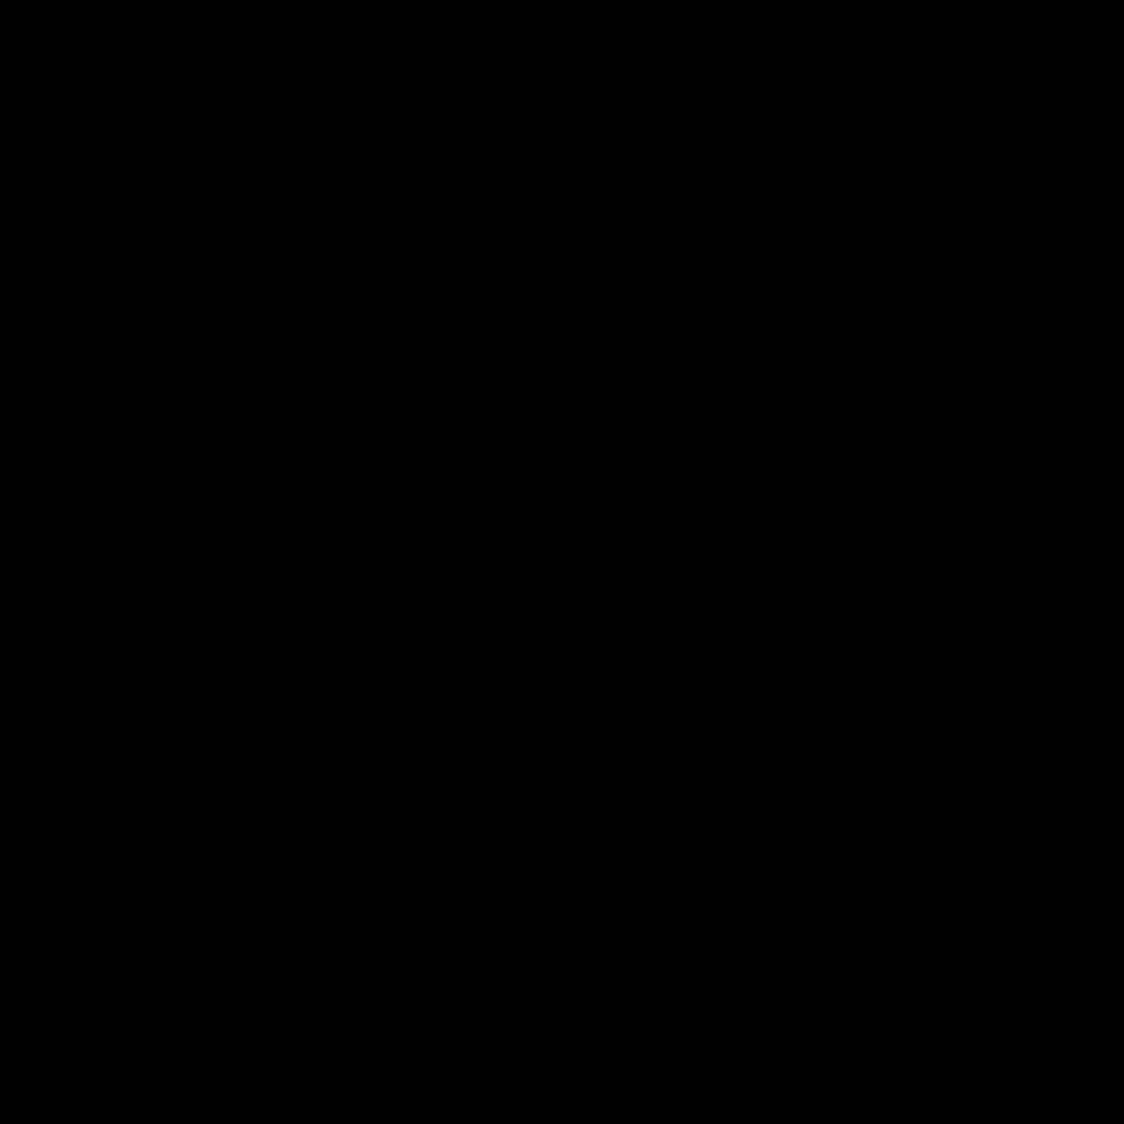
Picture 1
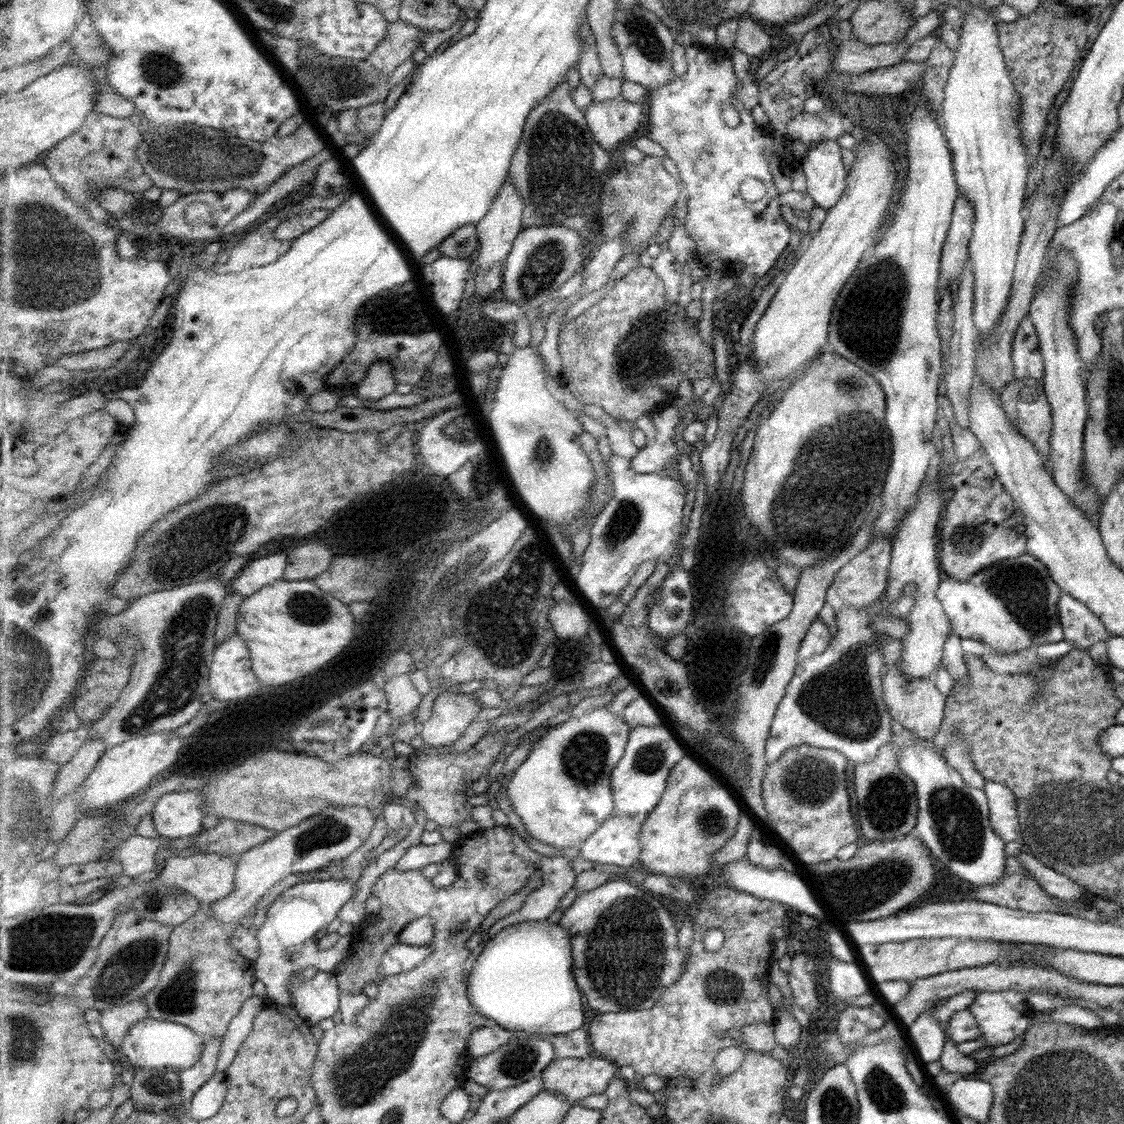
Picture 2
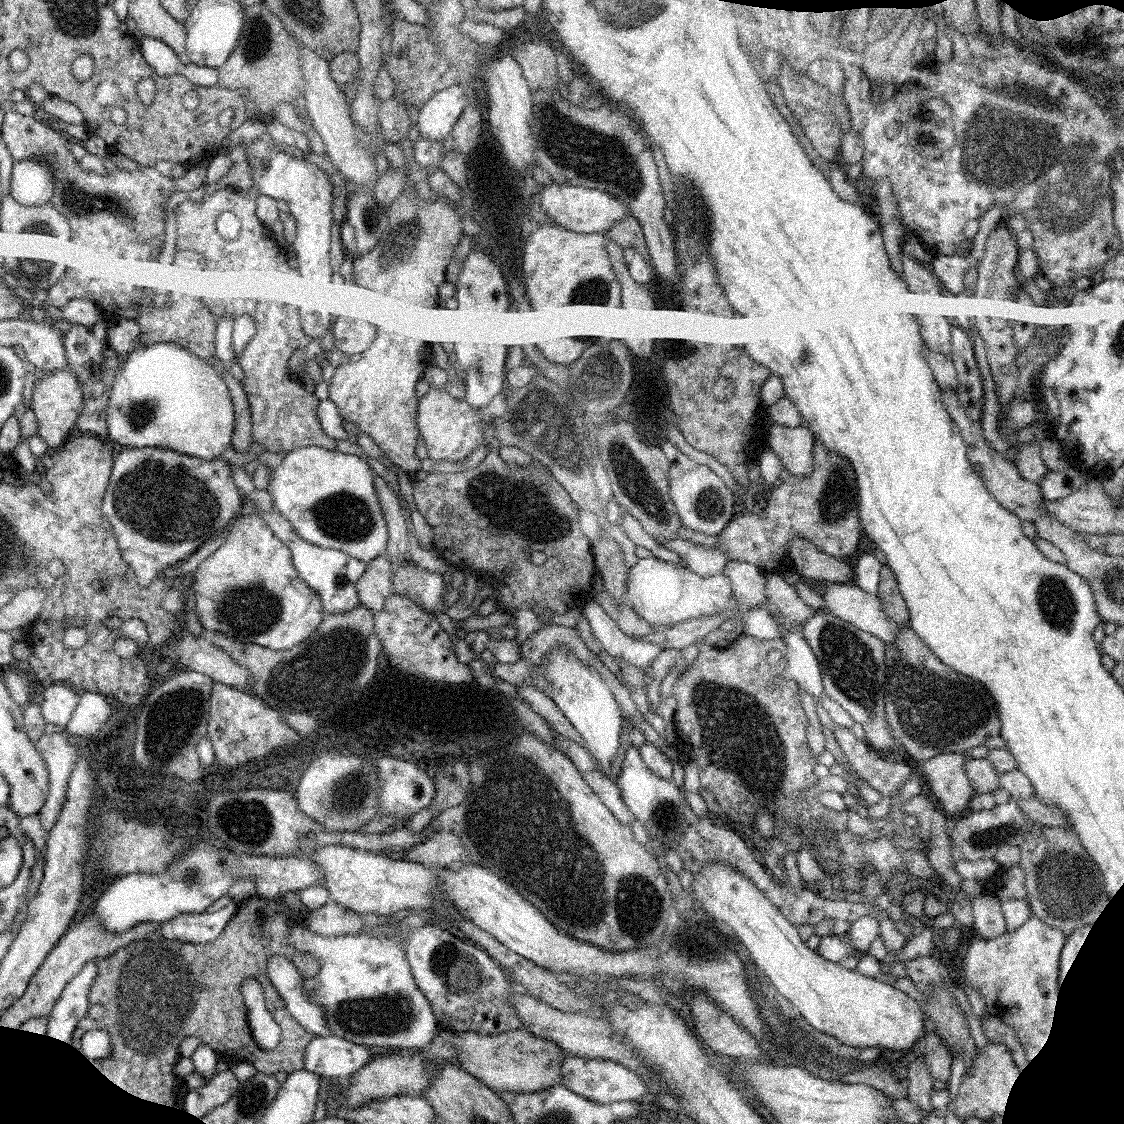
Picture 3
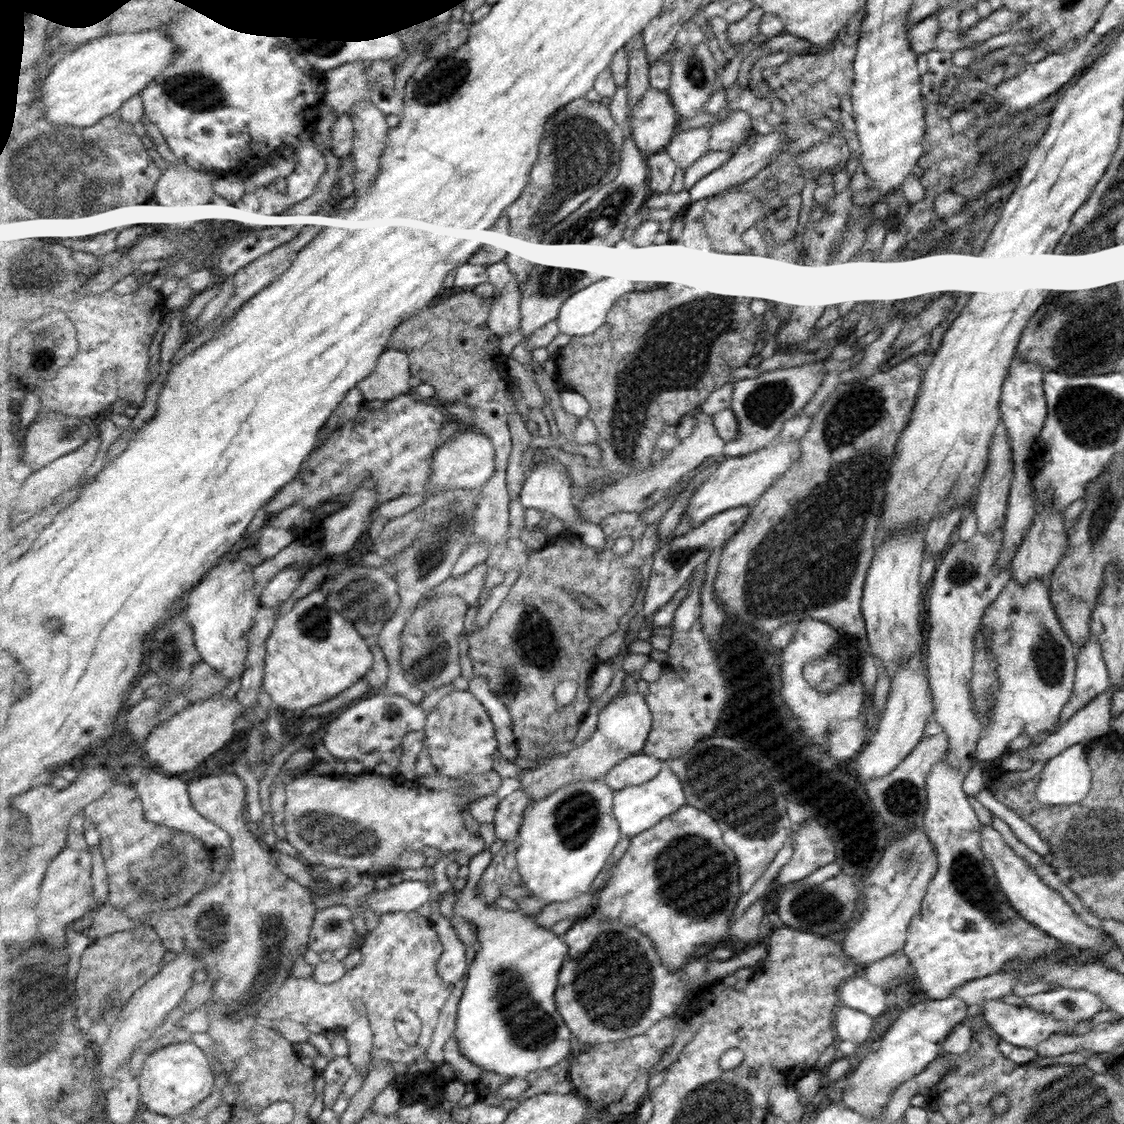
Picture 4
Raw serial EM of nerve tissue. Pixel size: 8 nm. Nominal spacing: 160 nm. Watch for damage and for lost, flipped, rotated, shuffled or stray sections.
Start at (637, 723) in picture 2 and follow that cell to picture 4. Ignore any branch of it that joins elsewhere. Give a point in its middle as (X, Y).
(642, 768)

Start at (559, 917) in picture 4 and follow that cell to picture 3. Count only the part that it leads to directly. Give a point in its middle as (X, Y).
(240, 440)

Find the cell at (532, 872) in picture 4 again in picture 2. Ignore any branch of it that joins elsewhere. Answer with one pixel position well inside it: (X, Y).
(563, 792)

